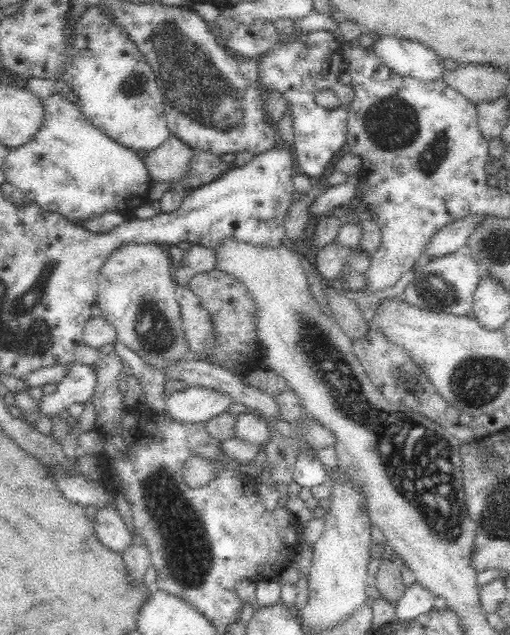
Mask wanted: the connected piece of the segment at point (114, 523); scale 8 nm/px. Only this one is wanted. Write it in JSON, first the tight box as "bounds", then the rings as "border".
{"bounds":[92,505,133,553],"border":[[[113,505],[97,510],[92,522],[96,538],[107,549],[122,553],[133,544],[129,529]]]}

